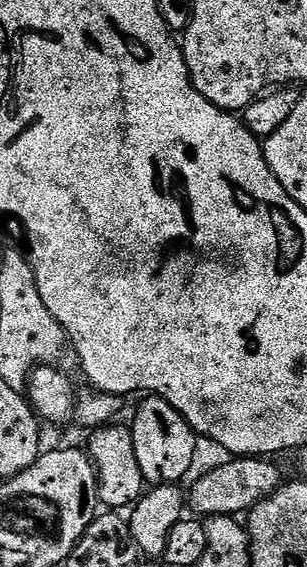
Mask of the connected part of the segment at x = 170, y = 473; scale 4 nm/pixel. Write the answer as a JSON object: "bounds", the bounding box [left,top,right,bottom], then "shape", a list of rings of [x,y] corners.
{"bounds":[131,395,198,486],"shape":[[[149,395],[133,417],[131,432],[135,443],[135,459],[139,459],[139,471],[143,471],[150,486],[176,485],[184,482],[193,460],[197,457],[198,434],[187,423],[187,419],[169,401]]]}

